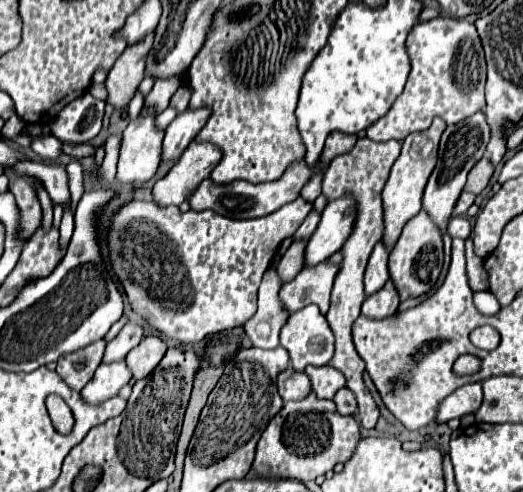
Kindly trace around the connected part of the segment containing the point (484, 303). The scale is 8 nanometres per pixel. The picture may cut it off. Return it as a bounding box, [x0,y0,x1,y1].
[473,292,499,316]

